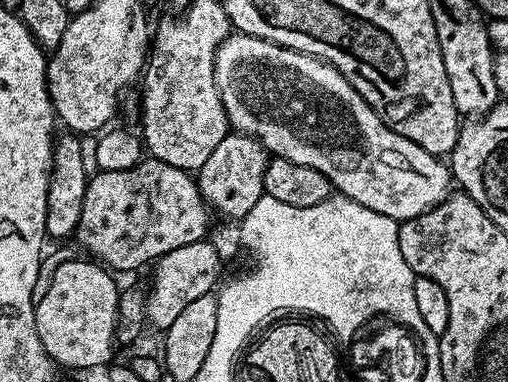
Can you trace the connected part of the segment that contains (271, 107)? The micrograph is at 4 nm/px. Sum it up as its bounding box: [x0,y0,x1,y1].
[214,32,452,224]

